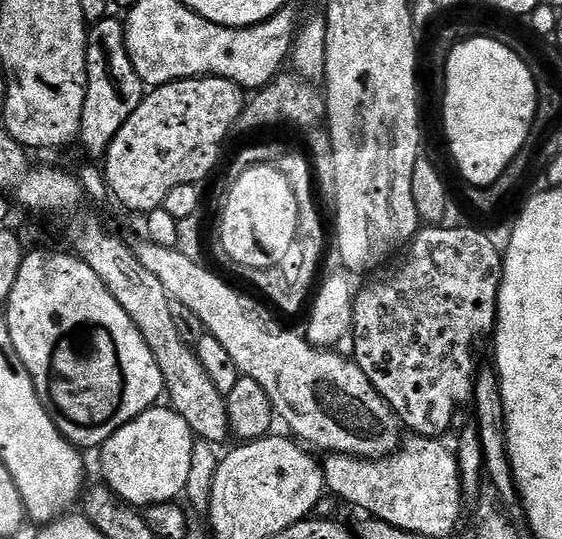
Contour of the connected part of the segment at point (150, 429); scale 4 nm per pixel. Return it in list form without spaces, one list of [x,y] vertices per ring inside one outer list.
[[[152,408],[145,411],[126,430],[133,436],[129,470],[125,468],[119,486],[110,486],[110,490],[136,508],[166,506],[174,503],[174,498],[182,499],[188,493],[191,471],[196,466],[194,448],[197,439],[191,433],[189,424],[185,424],[176,410]]]

